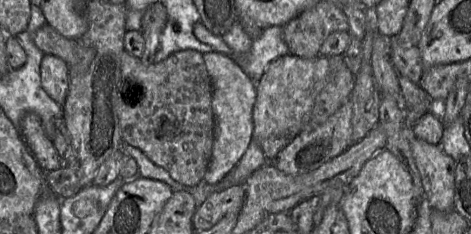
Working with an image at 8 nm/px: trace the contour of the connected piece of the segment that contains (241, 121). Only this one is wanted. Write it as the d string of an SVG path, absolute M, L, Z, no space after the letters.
M212 51L203 54L213 86L212 111L215 118L215 137L212 157L203 181L215 184L236 166L253 139L253 106L256 100L256 82L230 56Z

